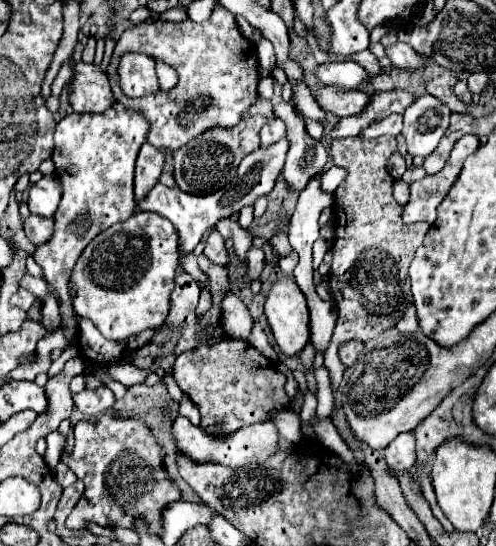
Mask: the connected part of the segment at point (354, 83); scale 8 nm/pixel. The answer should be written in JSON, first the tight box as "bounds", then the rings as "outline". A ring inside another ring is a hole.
{"bounds":[315,61,367,89],"outline":[[[353,61],[345,63],[323,63],[315,67],[315,79],[321,85],[333,85],[333,87],[345,87],[345,89],[357,89],[361,83],[367,81],[367,73],[363,67],[359,67]]]}

